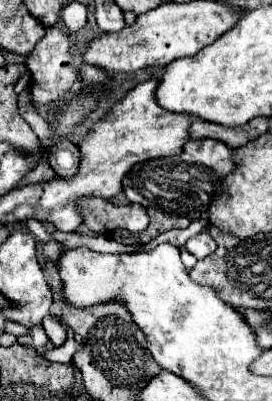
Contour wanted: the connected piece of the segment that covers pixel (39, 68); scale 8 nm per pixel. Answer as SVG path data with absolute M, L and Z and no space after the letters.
M49 29L45 33L45 37L35 45L31 55L25 59L25 65L31 71L31 85L29 85L29 89L31 89L31 95L33 95L35 103L49 105L49 103L53 103L57 99L63 99L69 93L71 85L77 79L77 71L75 71L75 67L71 63L69 49L71 49L69 37L63 31L59 31L59 29Z

